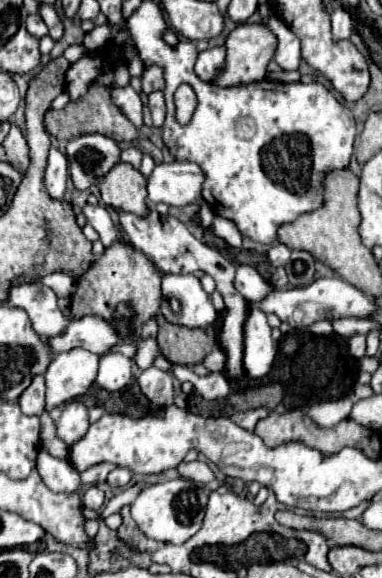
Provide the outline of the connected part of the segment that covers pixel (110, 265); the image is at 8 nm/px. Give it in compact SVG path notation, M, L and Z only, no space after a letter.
M117 241L109 249L105 249L105 253L77 279L75 297L71 297L71 317L73 319L81 319L85 315L103 317L119 333L119 337L127 339L133 333L137 333L151 317L155 317L155 313L159 311L159 305L161 305L161 273L159 273L159 269L137 249Z

